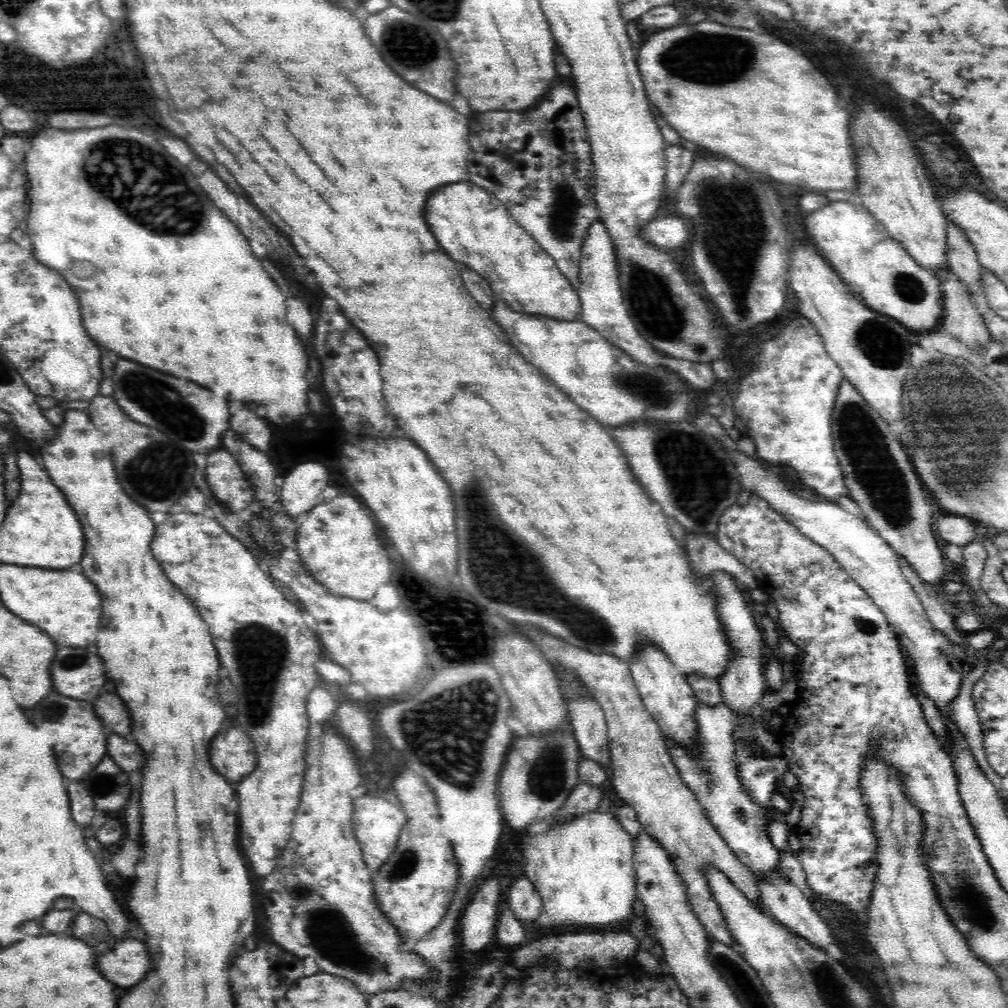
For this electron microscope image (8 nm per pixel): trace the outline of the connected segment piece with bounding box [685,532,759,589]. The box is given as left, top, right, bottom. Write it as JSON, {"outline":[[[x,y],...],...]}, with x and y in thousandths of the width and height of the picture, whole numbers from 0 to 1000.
{"outline":[[[681,529],[681,547],[685,563],[692,573],[702,573],[708,566],[720,566],[732,579],[744,584],[753,582],[748,568],[727,550],[718,546],[710,532]]]}

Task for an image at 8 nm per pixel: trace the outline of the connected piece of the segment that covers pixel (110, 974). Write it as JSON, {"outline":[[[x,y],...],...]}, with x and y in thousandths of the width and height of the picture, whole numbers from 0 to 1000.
{"outline":[[[131,931],[114,937],[111,944],[97,950],[101,966],[117,978],[133,978],[143,972],[149,956],[151,952],[149,948],[145,948],[145,940],[141,940],[141,935]]]}

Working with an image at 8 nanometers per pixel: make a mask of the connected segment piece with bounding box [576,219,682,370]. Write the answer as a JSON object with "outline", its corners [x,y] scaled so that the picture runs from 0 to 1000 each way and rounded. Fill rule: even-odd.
{"outline":[[[591,217],[584,225],[581,236],[576,246],[575,256],[575,284],[572,291],[576,298],[576,310],[574,317],[589,325],[601,338],[615,345],[619,350],[629,355],[629,358],[643,362],[658,362],[661,365],[673,365],[677,357],[667,357],[665,353],[657,353],[646,344],[646,341],[637,336],[630,325],[629,318],[623,313],[621,304],[617,296],[617,287],[614,284],[612,262],[610,262],[610,248],[601,224]],[[671,359],[671,361],[665,361]],[[665,363],[665,364],[662,364]]]}

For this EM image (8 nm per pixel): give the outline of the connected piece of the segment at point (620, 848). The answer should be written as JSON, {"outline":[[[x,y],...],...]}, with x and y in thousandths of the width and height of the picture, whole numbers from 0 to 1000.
{"outline":[[[585,806],[563,817],[548,817],[540,827],[524,829],[518,835],[518,845],[522,849],[521,868],[533,881],[539,893],[538,907],[533,911],[536,917],[562,921],[583,921],[593,924],[599,921],[618,920],[629,913],[627,899],[632,892],[632,871],[629,868],[629,833],[605,806]]]}

